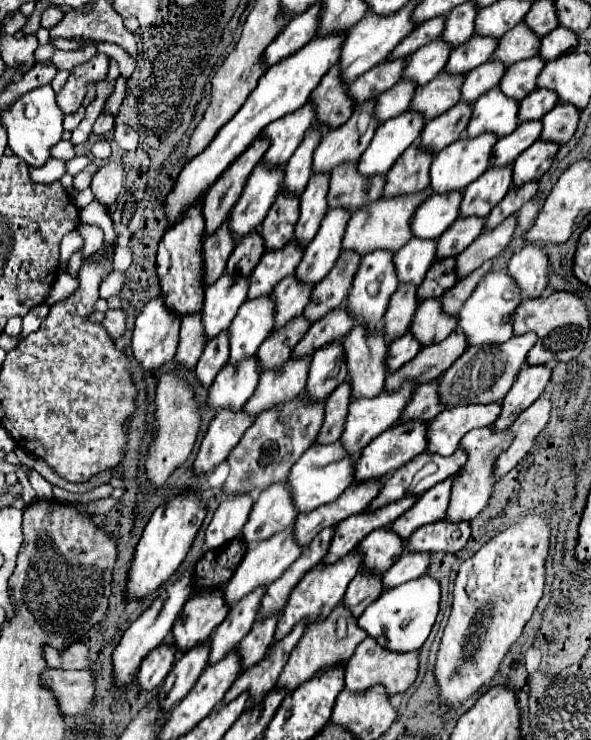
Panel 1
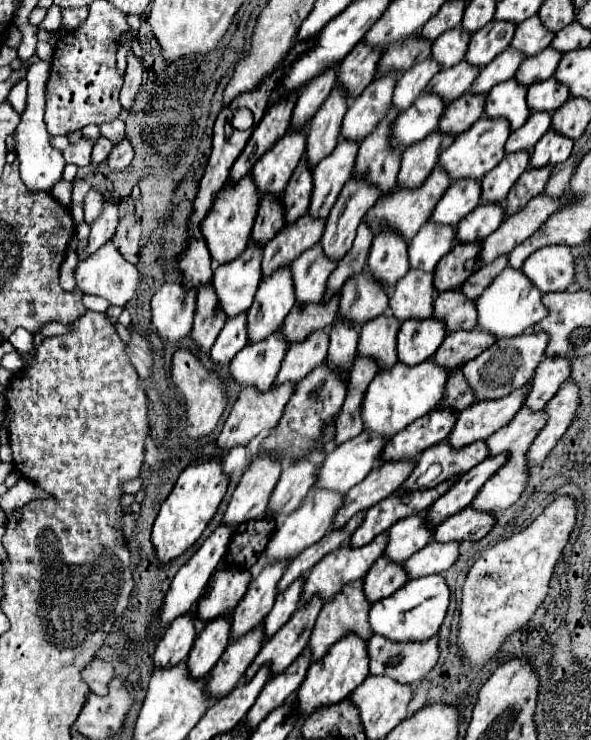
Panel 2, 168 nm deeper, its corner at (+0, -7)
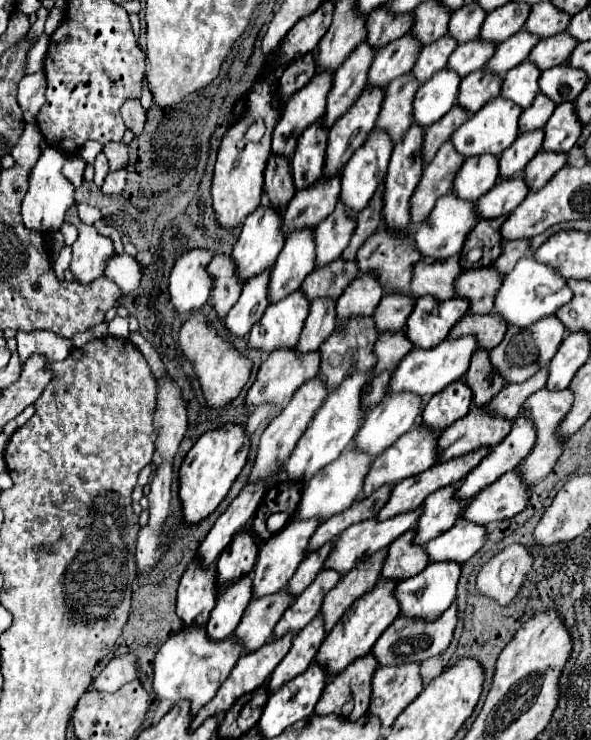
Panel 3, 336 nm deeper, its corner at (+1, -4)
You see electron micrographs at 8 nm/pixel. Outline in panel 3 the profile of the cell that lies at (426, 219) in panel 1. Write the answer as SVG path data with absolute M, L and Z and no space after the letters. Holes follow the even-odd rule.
M480 155L478 159L466 159L462 169L458 171L456 175L456 181L454 181L454 193L460 197L460 199L466 199L466 201L478 201L486 191L490 191L498 181L498 159L494 159L494 155Z

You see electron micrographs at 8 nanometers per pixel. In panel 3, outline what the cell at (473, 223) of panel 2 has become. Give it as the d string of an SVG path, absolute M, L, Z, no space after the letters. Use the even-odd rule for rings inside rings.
M522 177L498 181L486 195L478 199L478 211L482 219L494 219L512 213L528 195L526 181Z

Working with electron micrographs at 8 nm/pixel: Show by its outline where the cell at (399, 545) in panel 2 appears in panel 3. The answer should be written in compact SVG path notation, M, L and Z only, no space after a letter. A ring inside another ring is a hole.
M456 485L434 491L434 495L424 501L424 511L418 519L418 535L414 541L418 545L426 545L430 539L448 531L462 517L462 507L466 505L456 497Z

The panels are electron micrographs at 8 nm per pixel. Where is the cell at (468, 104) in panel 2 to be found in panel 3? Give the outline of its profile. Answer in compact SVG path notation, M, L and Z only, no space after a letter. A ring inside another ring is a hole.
M488 69L472 71L460 83L458 105L462 103L462 107L466 111L476 113L490 99L498 97L500 95L500 89L502 89L502 77L500 75L496 75L496 73L488 71Z

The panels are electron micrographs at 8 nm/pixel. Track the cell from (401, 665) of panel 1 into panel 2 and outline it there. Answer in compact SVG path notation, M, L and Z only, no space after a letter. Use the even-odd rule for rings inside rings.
M373 634L367 640L367 652L369 674L389 676L399 684L423 680L439 658L437 638L429 638L427 642L395 644L383 636Z

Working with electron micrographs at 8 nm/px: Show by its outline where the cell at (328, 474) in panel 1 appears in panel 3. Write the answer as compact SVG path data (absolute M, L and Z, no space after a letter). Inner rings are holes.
M386 395L378 407L366 415L366 423L356 435L356 447L376 457L390 447L400 435L410 431L422 413L418 395Z

